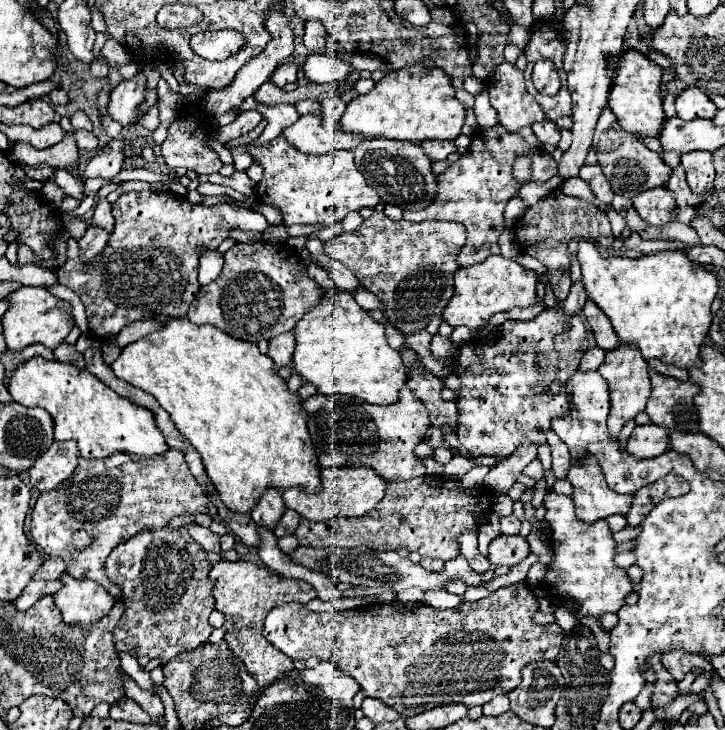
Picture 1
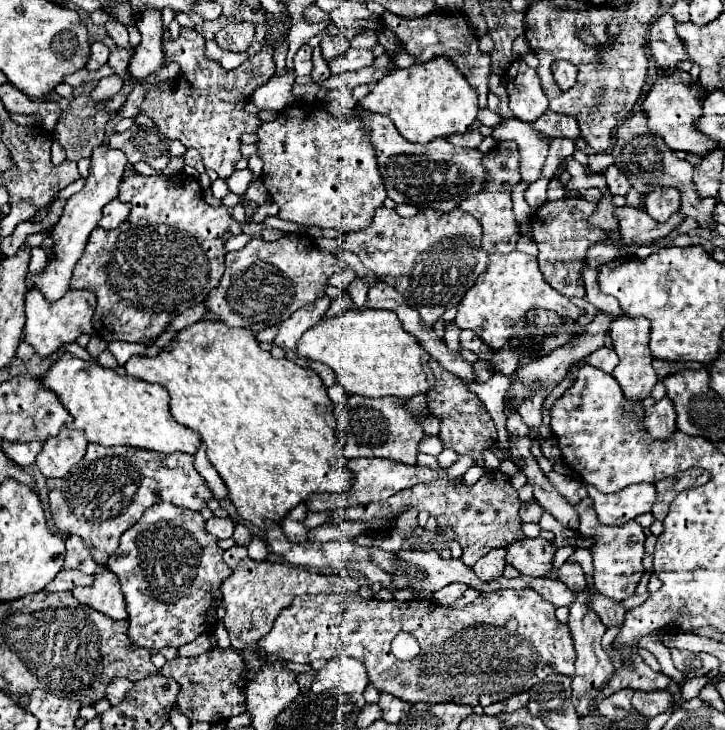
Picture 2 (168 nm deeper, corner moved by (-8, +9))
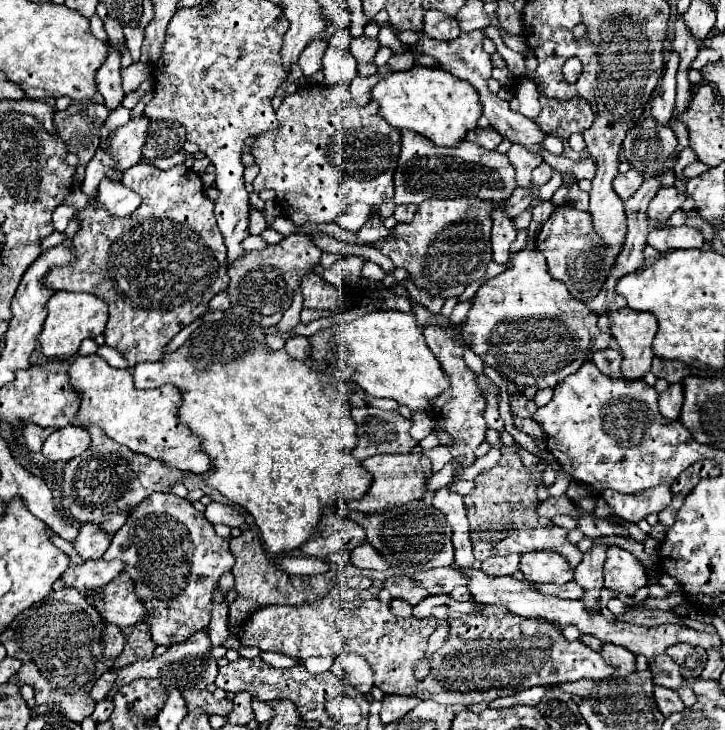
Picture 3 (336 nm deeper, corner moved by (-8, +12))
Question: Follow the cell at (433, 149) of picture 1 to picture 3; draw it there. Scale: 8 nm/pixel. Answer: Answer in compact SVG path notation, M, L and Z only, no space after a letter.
M474 128L474 130L470 130L466 134L466 140L474 142L474 144L480 144L480 146L484 146L488 150L494 150L502 142L502 136L494 128L486 128L486 130Z

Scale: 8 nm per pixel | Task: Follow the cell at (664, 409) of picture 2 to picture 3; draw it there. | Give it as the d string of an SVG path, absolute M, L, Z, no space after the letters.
M670 384L670 388L658 396L658 406L666 420L676 420L682 408L682 384Z

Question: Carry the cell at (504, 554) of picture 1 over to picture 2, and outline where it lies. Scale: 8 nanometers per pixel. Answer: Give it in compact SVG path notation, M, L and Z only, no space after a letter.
M542 537L516 541L506 551L506 563L516 567L522 575L548 577L548 573L552 573L552 557L556 547Z

